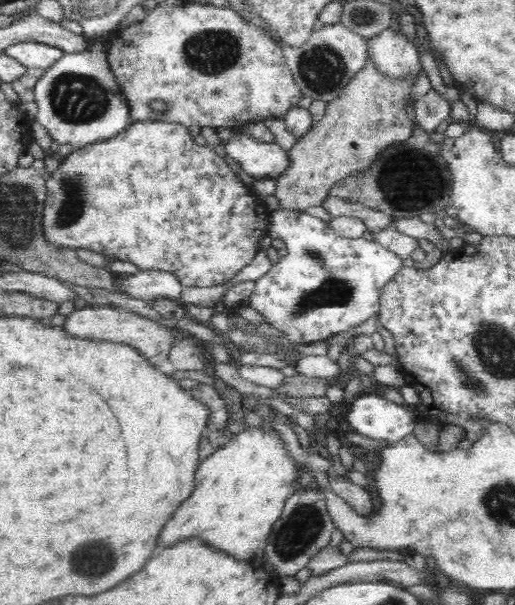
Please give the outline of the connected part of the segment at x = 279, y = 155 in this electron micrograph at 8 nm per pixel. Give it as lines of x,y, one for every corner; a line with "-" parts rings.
239,133
224,148
226,155
235,159
246,174
256,179
277,180
289,170
292,164
289,151
280,144
257,141

